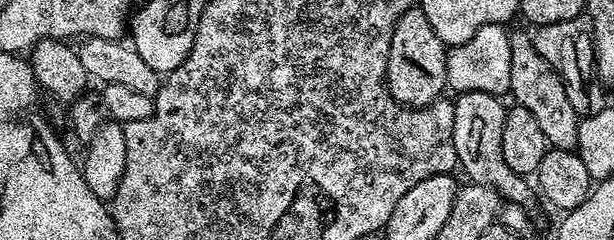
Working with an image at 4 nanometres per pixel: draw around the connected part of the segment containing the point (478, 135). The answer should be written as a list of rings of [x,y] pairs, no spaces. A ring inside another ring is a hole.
[[[464,91],[462,94],[458,96],[454,100],[455,105],[455,112],[453,113],[453,149],[457,149],[457,157],[459,158],[458,166],[461,168],[463,167],[463,171],[468,176],[466,177],[470,182],[476,183],[477,185],[485,185],[489,189],[493,189],[499,194],[500,200],[506,201],[508,203],[521,203],[524,205],[530,204],[531,199],[531,191],[533,195],[533,187],[531,187],[526,178],[524,176],[518,175],[517,173],[513,173],[513,169],[509,169],[509,165],[505,165],[505,153],[501,153],[501,132],[505,130],[505,117],[507,116],[507,107],[504,100],[502,98],[490,95],[489,93],[477,93],[476,91]]]

